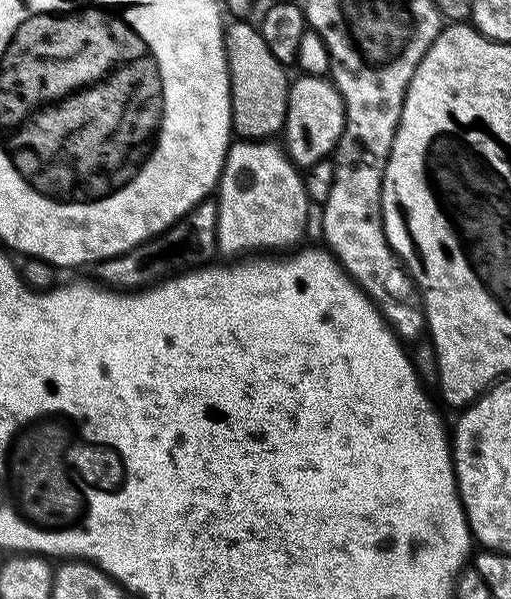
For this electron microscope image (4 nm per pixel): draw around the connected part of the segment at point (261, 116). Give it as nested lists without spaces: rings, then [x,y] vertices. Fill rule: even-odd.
[[[228,23],[223,34],[227,69],[231,75],[231,126],[236,137],[265,140],[282,129],[287,117],[288,69],[265,46],[265,38],[254,23]]]

